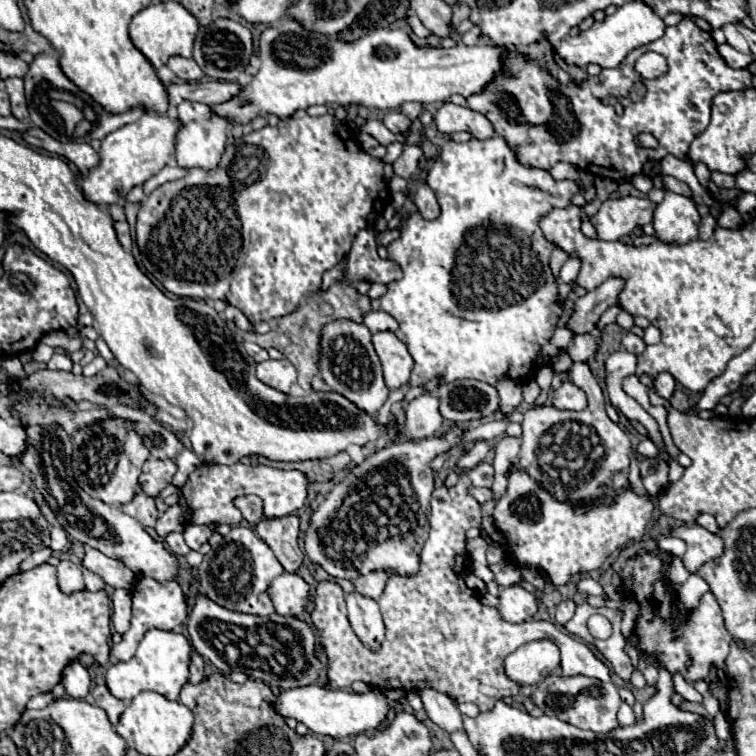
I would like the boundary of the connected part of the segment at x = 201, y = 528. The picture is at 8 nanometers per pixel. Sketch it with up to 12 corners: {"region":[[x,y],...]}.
{"region":[[189,525],[185,533],[189,545],[207,543],[213,529],[207,525]]}

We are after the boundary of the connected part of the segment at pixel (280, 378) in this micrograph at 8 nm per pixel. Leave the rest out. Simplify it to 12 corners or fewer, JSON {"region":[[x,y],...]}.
{"region":[[287,359],[257,363],[257,379],[281,393],[297,379]]}

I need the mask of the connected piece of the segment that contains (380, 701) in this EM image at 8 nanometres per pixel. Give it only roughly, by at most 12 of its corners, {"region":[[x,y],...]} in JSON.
{"region":[[285,689],[275,713],[317,735],[373,731],[389,713],[381,691]]}

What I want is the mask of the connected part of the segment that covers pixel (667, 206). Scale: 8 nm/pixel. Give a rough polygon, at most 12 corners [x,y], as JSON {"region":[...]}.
{"region":[[667,191],[655,209],[655,237],[667,245],[699,237],[691,199]]}

